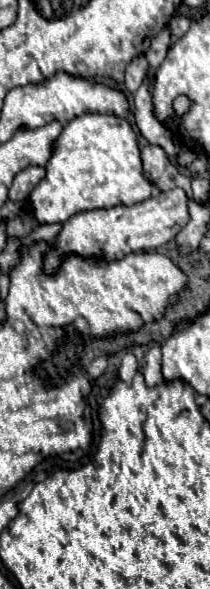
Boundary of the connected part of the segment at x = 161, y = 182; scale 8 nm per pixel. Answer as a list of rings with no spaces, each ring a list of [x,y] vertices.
[[[145,144],[143,152],[143,170],[149,176],[149,180],[159,190],[171,190],[175,186],[183,188],[190,200],[193,199],[191,180],[182,174],[177,166],[167,158],[165,150],[157,144]]]

